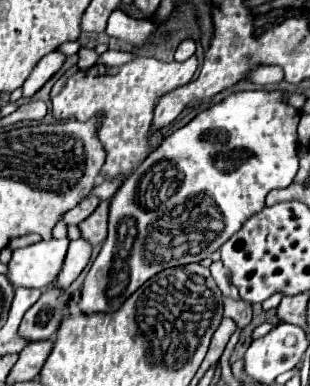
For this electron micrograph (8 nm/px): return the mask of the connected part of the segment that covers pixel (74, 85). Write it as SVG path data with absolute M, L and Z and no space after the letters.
M192 56L186 62L160 62L154 58L134 58L122 66L110 68L110 66L92 66L88 70L78 70L68 76L66 86L52 98L52 112L56 120L76 118L76 120L88 120L98 110L106 112L106 118L100 128L100 142L106 148L106 162L102 166L102 176L118 176L122 172L132 172L148 154L150 146L160 142L160 132L154 134L154 138L148 138L148 130L152 124L154 106L158 100L176 90L182 84L188 84L192 74L198 68L196 56Z

